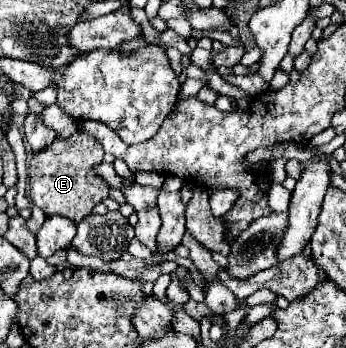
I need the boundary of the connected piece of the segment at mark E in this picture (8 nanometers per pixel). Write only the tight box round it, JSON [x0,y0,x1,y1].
[29,132,109,222]

